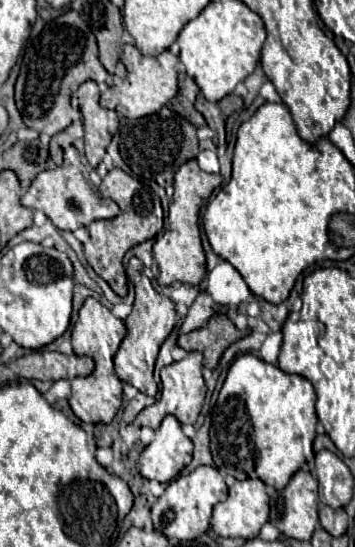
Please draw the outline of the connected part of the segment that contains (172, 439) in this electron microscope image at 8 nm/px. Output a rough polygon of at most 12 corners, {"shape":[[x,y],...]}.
{"shape":[[167,415],[141,453],[141,475],[169,483],[191,463],[193,443]]}

